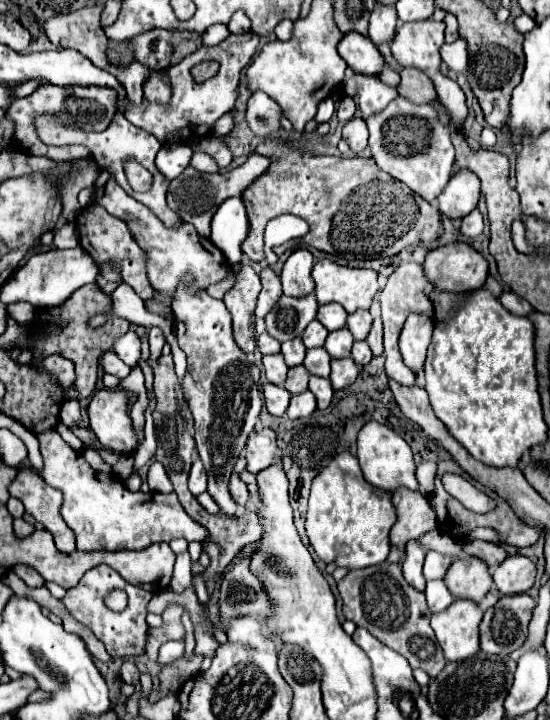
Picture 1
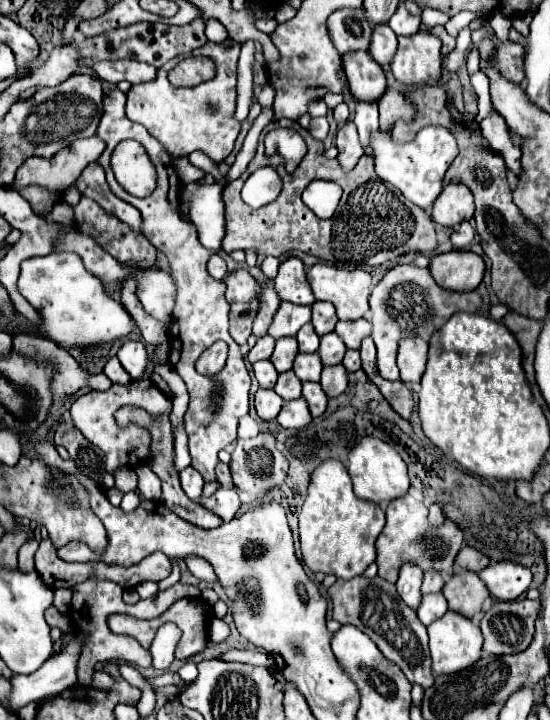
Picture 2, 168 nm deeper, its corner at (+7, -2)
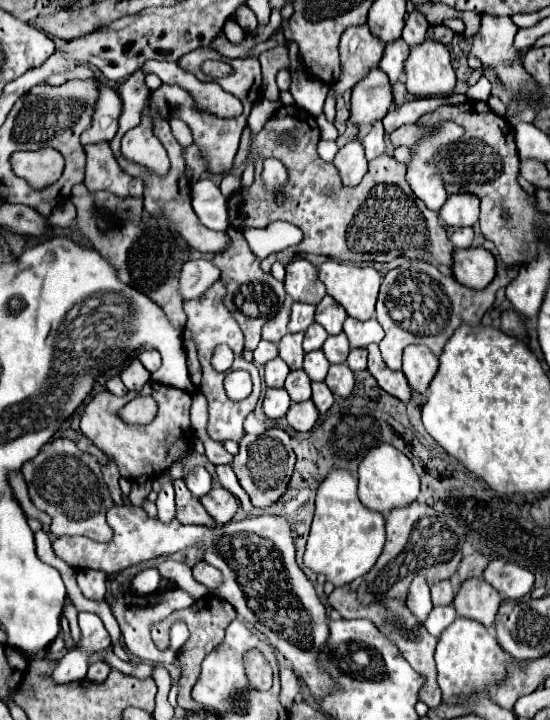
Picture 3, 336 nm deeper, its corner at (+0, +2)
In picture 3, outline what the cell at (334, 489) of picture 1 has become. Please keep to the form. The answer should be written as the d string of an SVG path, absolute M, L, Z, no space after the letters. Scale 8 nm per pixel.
M332 470L316 494L316 512L304 552L304 566L324 574L336 588L364 576L384 548L384 516L368 510L356 494L358 480L346 470Z

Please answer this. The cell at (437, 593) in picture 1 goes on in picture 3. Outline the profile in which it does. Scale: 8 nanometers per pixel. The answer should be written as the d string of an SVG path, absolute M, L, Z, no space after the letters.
M436 606L428 620L424 622L424 628L434 636L434 638L440 638L440 634L444 632L446 626L450 626L452 622L456 620L456 610L454 606Z

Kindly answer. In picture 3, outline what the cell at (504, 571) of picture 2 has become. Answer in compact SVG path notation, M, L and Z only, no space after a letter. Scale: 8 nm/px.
M492 560L482 576L492 588L510 600L524 598L534 584L534 574L530 570L504 560Z

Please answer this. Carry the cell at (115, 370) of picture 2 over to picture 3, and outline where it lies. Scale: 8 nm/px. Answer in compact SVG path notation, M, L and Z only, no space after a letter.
M132 358L124 368L122 368L122 374L120 374L124 386L128 390L134 390L134 392L140 392L144 388L146 382L150 382L150 372L142 366L142 362L138 358Z

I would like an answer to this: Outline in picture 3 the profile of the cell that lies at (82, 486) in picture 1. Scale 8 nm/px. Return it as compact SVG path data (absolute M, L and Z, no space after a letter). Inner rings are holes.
M114 506L108 510L108 526L114 536L110 542L94 542L84 536L58 538L52 546L58 558L68 566L84 570L96 568L108 574L116 574L132 564L152 560L156 556L174 554L188 546L202 550L204 560L222 572L222 586L210 594L218 600L230 602L244 622L252 624L258 632L270 638L270 644L282 652L286 660L292 662L294 672L310 688L312 696L324 696L332 690L332 680L320 672L316 664L318 650L328 638L328 616L326 608L320 602L312 582L304 576L296 564L296 548L292 530L286 518L282 516L250 516L242 522L228 522L216 528L204 526L184 526L176 518L170 524L162 524L158 518L148 518L142 508ZM258 536L270 542L248 542L248 538Z

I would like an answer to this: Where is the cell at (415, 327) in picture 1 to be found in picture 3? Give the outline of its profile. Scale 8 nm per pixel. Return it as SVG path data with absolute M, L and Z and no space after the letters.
M408 346L404 350L404 376L414 392L424 394L438 370L438 358L424 346Z

